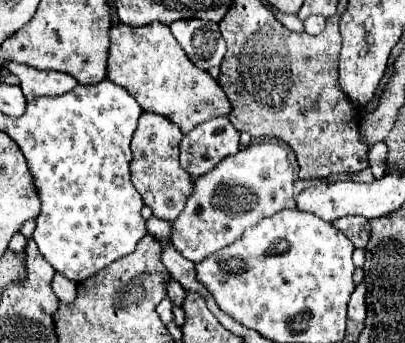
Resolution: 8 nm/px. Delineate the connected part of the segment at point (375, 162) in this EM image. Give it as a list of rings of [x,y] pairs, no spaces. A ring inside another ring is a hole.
[[[375,144],[369,148],[369,168],[373,170],[375,178],[381,178],[387,170],[387,146],[385,144]]]

